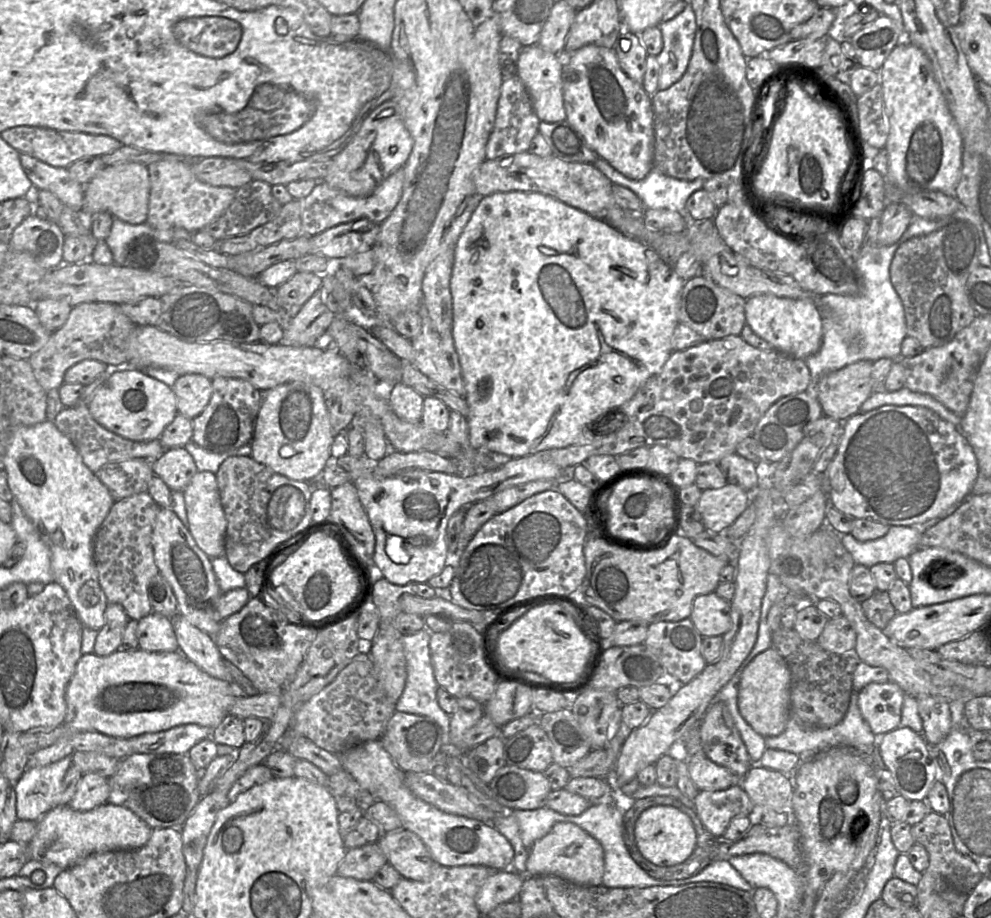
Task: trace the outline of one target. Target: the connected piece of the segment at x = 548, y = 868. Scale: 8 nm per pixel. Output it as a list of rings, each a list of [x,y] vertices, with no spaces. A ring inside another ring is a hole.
[[[557,822],[529,849],[526,876],[552,875],[582,886],[599,886],[604,873],[604,851],[588,832],[571,822]]]

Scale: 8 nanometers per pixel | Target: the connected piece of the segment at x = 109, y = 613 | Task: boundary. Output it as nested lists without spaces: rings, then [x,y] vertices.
[[[108,602],[105,610],[105,624],[98,631],[93,653],[98,656],[108,656],[117,651],[129,621],[130,618],[120,604]]]

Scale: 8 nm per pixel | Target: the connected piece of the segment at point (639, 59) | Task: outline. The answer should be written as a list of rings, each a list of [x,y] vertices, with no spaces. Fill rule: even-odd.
[[[624,29],[618,36],[613,49],[627,76],[642,85],[648,54],[641,42],[640,34]]]

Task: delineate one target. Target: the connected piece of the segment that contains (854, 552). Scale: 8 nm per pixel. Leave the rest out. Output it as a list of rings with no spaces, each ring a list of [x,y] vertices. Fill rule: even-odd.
[[[933,520],[917,528],[890,526],[883,537],[864,542],[854,538],[851,533],[841,535],[841,539],[854,562],[870,568],[877,563],[893,564],[898,558],[907,558],[919,547],[921,535],[936,523],[937,520]]]

